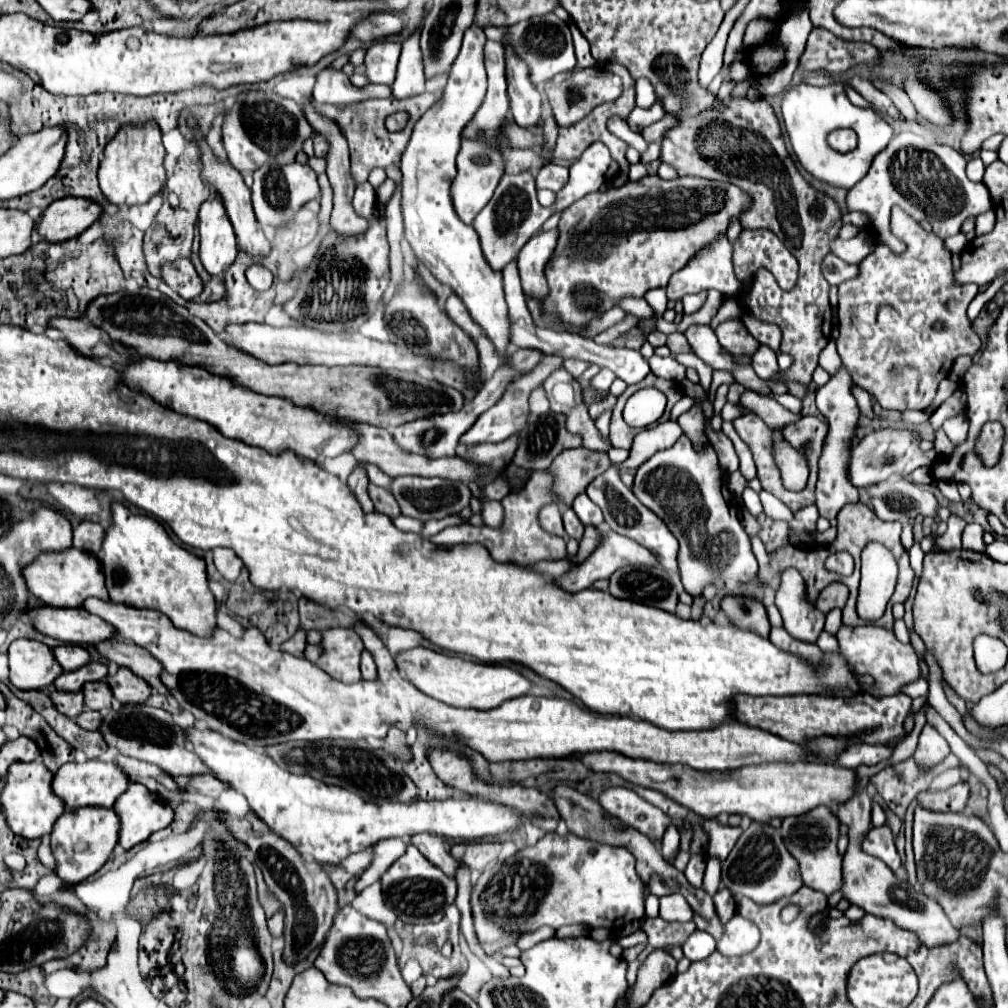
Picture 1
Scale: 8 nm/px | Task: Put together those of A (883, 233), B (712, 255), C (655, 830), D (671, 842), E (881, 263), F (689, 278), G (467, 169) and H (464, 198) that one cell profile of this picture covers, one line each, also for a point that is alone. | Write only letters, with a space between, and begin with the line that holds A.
A
B F
C
D
E
G H

